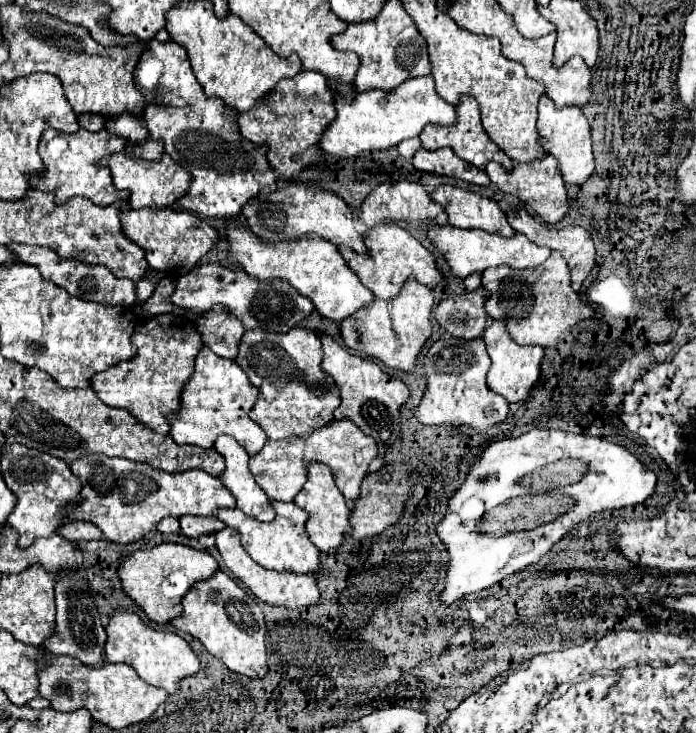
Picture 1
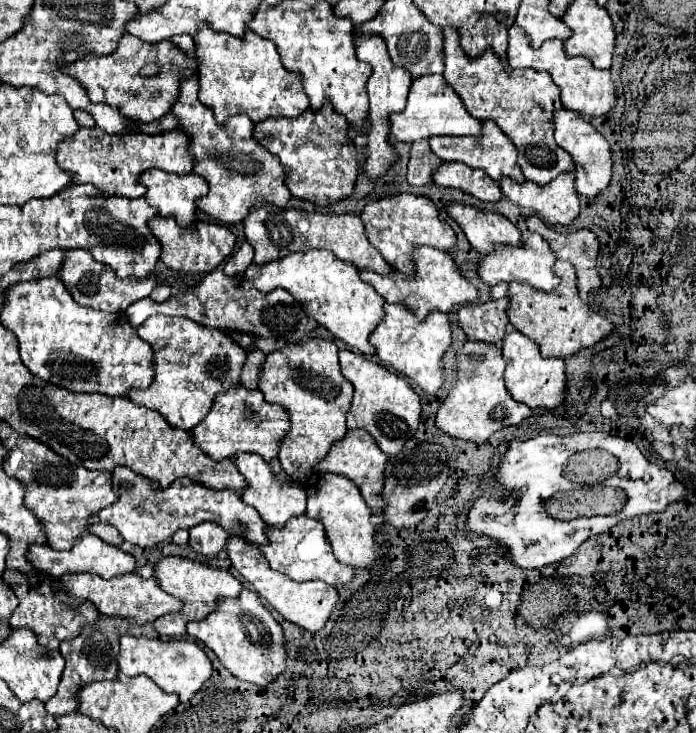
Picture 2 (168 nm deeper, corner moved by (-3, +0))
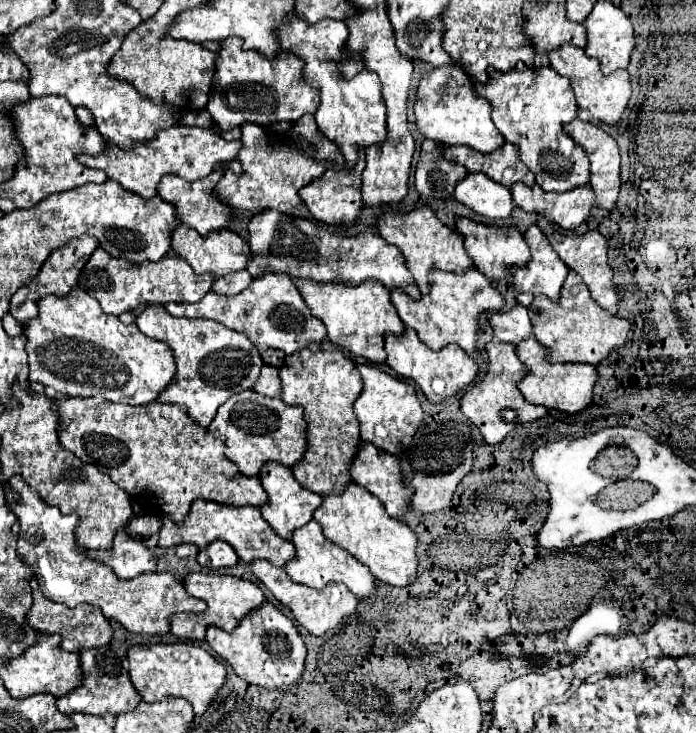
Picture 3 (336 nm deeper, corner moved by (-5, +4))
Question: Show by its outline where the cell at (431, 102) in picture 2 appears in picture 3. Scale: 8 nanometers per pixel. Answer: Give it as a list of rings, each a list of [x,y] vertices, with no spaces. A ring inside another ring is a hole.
[[[452,63],[422,75],[422,81],[418,85],[418,101],[414,105],[414,115],[416,115],[416,127],[426,139],[442,141],[444,145],[468,145],[480,153],[492,153],[498,147],[502,147],[506,139],[494,127],[490,113],[492,113],[490,103],[474,91],[472,81],[462,67]]]

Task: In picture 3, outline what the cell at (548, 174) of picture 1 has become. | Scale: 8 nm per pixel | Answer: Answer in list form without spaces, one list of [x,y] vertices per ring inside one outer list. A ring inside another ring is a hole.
[[[518,183],[512,185],[510,191],[518,207],[528,213],[540,213],[566,231],[580,227],[590,217],[590,209],[594,205],[594,191],[588,185],[566,193],[546,193],[538,185],[528,187]]]

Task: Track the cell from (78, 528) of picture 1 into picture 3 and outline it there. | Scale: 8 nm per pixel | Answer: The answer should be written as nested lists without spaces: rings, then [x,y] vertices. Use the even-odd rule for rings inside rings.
[[[142,515],[142,517],[134,517],[134,521],[130,521],[130,525],[126,527],[126,531],[130,535],[146,535],[152,537],[154,533],[158,533],[162,527],[162,519],[156,515]]]

